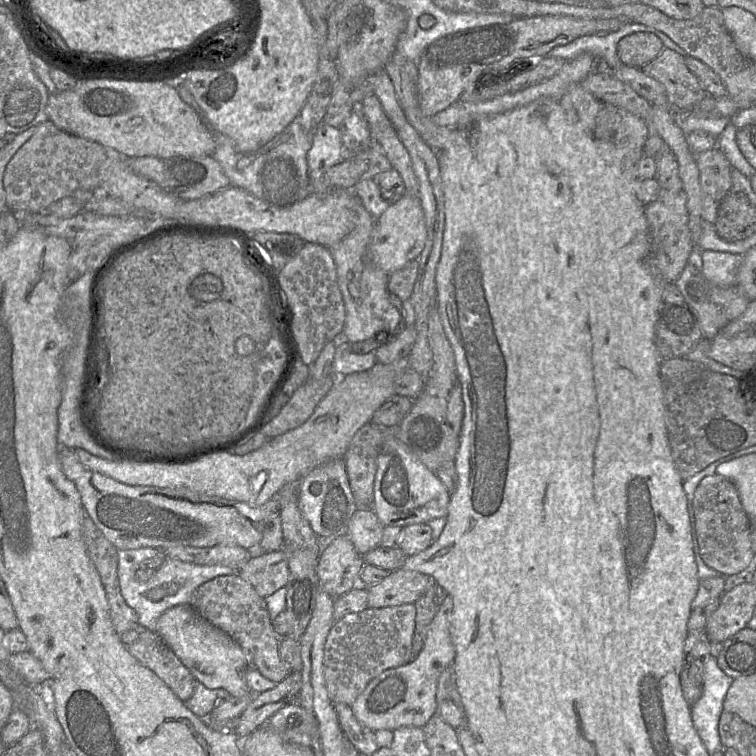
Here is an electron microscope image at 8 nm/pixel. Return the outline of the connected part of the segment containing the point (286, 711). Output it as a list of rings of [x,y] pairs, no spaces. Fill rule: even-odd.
[[[291,702],[279,709],[266,724],[284,740],[308,747],[311,746],[317,730],[313,715],[300,707],[297,702]]]

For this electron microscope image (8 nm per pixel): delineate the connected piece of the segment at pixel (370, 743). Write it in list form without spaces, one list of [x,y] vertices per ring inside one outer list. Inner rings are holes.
[[[334,703],[333,706],[342,732],[356,750],[361,755],[375,753],[379,746],[375,741],[374,731],[358,721],[351,706],[344,703]]]

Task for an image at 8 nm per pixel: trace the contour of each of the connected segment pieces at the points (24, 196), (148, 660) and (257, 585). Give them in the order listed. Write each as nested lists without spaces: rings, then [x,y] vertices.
[[[47,120],[14,154],[3,174],[7,210],[13,213],[39,213],[54,202],[77,190],[93,191],[99,187],[99,168],[107,159],[107,149],[97,142],[57,128]]]
[[[145,630],[127,649],[142,665],[153,671],[183,702],[193,695],[196,682],[189,669],[154,631]]]
[[[282,549],[266,552],[251,558],[236,573],[250,583],[259,596],[266,598],[284,587],[289,580],[287,554]]]

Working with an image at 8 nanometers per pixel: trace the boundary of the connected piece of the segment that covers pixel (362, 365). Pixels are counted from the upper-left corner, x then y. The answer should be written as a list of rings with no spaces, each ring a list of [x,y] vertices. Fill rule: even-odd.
[[[336,340],[336,351],[332,363],[332,373],[336,376],[346,376],[372,368],[376,363],[375,352],[357,354],[352,352],[347,341]]]

